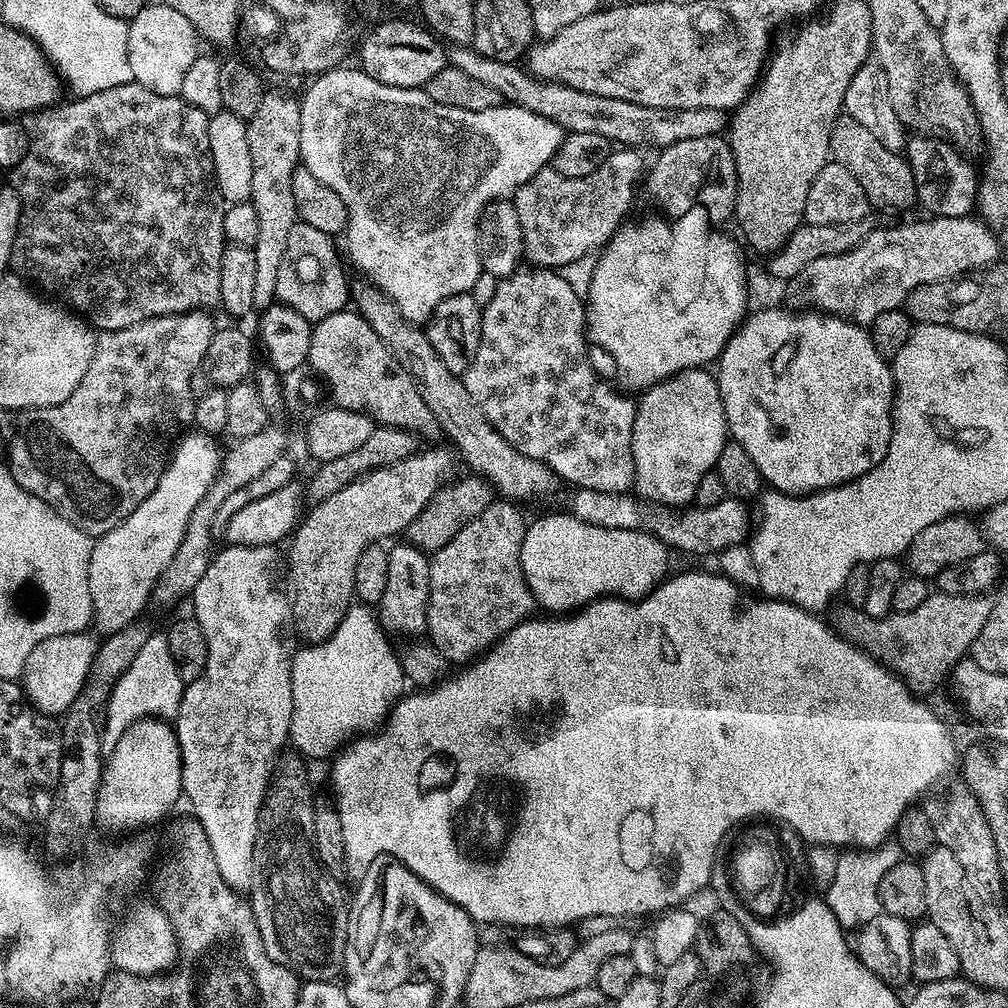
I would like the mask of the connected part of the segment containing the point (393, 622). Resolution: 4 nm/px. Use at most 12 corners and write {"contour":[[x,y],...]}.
{"contour":[[388,548],[378,605],[385,633],[416,638],[428,627],[429,557]]}

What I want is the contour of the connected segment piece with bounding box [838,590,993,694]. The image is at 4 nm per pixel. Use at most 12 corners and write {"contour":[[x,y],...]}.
{"contour":[[936,590],[845,640],[925,694],[969,655],[993,597]]}

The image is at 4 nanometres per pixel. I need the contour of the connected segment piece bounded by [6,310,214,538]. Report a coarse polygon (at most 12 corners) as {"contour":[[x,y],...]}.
{"contour":[[207,311],[101,331],[16,417],[14,482],[93,538],[193,427]]}

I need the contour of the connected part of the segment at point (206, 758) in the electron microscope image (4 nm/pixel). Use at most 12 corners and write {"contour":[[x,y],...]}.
{"contour":[[228,544],[191,590],[204,674],[182,796],[244,894],[289,743],[286,556]]}

